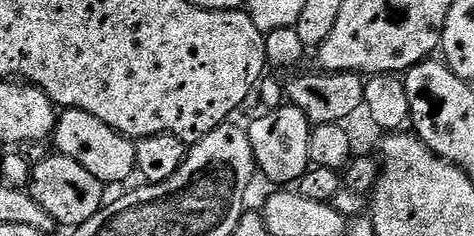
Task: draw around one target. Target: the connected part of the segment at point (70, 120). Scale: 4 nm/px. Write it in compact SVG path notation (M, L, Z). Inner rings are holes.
M71 107L63 110L54 127L52 143L55 143L57 154L76 161L76 165L84 165L92 177L96 177L103 185L122 183L130 174L135 174L136 161L135 140L112 129L100 117L92 117L92 113L84 113Z

